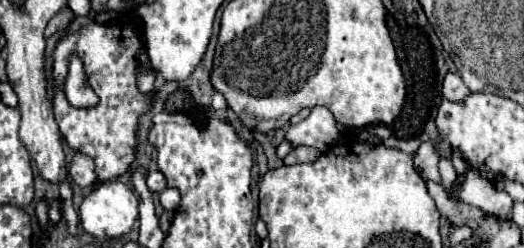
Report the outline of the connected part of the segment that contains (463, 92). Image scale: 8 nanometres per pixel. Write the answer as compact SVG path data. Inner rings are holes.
M449 72L444 79L444 87L442 87L442 95L450 101L462 101L466 95L470 93L470 89L464 85L464 81L456 75Z

